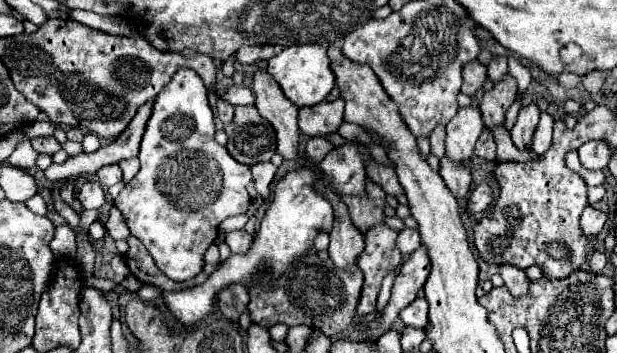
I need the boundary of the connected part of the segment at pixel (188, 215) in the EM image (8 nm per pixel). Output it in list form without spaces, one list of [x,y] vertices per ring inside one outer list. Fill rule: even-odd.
[[[178,68],[170,82],[156,96],[152,116],[146,124],[140,144],[140,172],[114,198],[114,204],[122,210],[132,236],[142,240],[156,266],[176,282],[188,280],[202,270],[204,252],[216,240],[218,226],[228,216],[246,214],[250,206],[250,196],[246,192],[246,184],[252,180],[250,168],[236,162],[228,150],[216,142],[214,134],[216,126],[204,82],[192,68]],[[158,184],[172,184],[172,194],[160,192]]]

